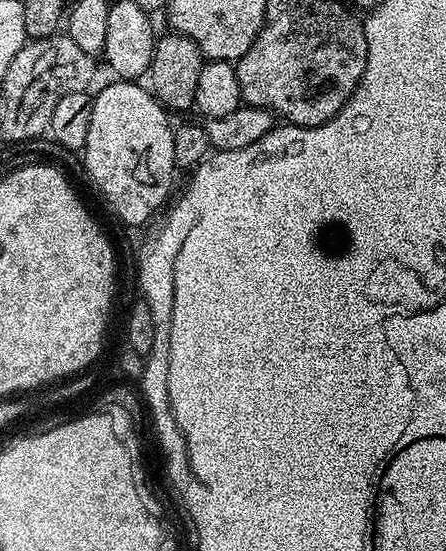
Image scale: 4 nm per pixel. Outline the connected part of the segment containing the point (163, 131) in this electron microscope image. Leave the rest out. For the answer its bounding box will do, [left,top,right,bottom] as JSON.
[84,82,176,227]

